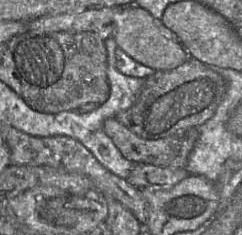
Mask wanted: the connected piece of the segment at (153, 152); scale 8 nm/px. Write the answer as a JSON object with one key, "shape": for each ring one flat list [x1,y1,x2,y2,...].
{"shape":[[115,118,105,120,103,130,121,154,133,163,146,163,168,168,186,168,198,137,198,127,158,140,143,139]]}

